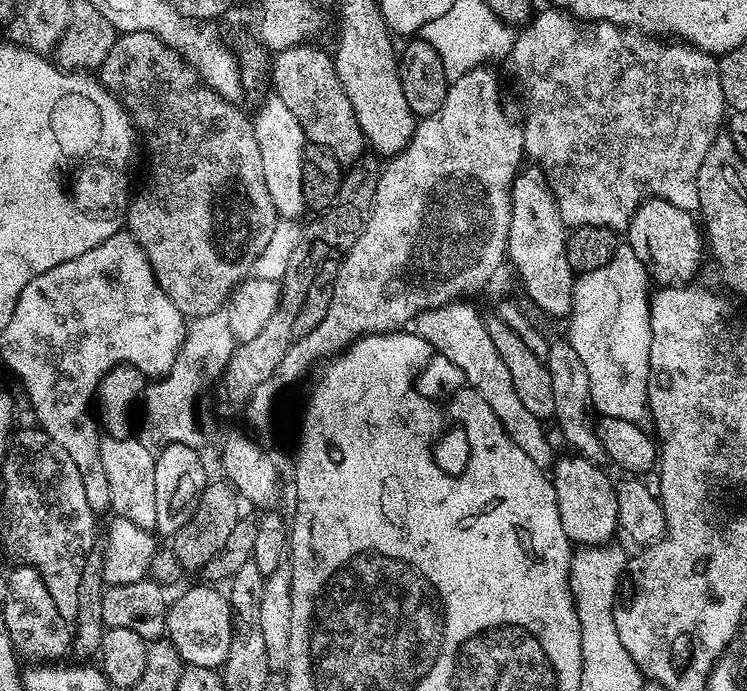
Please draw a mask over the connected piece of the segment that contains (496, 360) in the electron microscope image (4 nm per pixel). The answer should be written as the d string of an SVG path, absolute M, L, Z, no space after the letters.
M468 302L442 304L419 312L414 321L414 331L439 355L450 358L454 366L464 371L465 381L478 395L486 398L490 410L494 410L494 418L502 422L502 430L510 434L514 446L522 446L522 450L526 450L526 458L530 458L534 466L551 469L554 455L552 456L552 444L544 433L545 425L534 418L534 414L530 414L530 410L526 410L526 405L518 399L514 390L514 378L510 378L506 362L502 362L498 350L494 350L494 342L490 342L485 317L480 317Z

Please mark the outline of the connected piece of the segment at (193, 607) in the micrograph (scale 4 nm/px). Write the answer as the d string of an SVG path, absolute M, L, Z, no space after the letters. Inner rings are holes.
M201 584L198 588L188 588L176 601L167 605L164 613L164 630L169 644L176 647L184 664L206 666L207 668L219 669L223 667L229 656L230 638L232 637L232 608L229 606L227 595L216 586Z

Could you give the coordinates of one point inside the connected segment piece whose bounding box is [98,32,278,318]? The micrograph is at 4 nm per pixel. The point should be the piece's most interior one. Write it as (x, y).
(205, 200)

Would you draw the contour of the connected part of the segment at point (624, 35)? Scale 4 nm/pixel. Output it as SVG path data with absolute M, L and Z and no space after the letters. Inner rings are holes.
M553 6L553 8L548 8L548 9L546 9L546 10L545 10L545 12L540 12L540 11L537 11L537 12L536 12L536 13L535 13L535 16L534 16L534 20L535 20L535 22L530 22L530 23L528 23L528 24L526 24L526 25L525 25L525 26L524 26L524 27L523 27L523 28L522 28L522 29L521 29L521 30L520 30L520 31L519 31L519 34L518 34L518 35L517 35L517 36L516 36L516 37L515 37L515 39L513 39L513 41L512 41L512 51L511 51L511 53L510 53L510 61L511 61L511 60L512 60L512 72L513 72L513 74L514 74L514 75L516 75L516 84L517 84L517 86L518 86L518 87L520 87L520 92L521 92L521 94L522 94L522 95L524 95L524 120L523 120L523 119L522 119L522 127L523 127L523 129L524 129L524 156L525 156L525 157L527 157L527 159L529 159L529 158L530 158L530 159L532 159L532 160L533 160L533 162L534 162L534 163L536 163L536 164L537 164L537 166L536 166L536 165L535 165L535 167L536 167L536 168L537 168L537 169L539 169L539 171L540 171L540 172L541 172L541 173L542 173L542 175L543 175L543 177L544 177L544 179L545 179L545 181L546 181L546 183L547 183L547 186L548 186L548 188L549 188L549 189L550 189L550 191L552 191L552 197L554 197L554 199L555 199L555 200L556 200L556 206L557 206L557 208L558 208L558 210L559 210L559 211L560 211L560 217L562 217L562 218L563 218L563 219L564 219L564 223L565 223L565 225L568 225L568 226L571 226L571 227L572 227L572 228L581 228L581 227L582 227L582 225L584 225L584 224L589 224L589 225L590 225L590 226L602 226L602 227L603 227L603 228L611 228L611 229L613 229L613 230L624 230L624 229L627 229L627 227L628 227L628 224L629 224L629 222L630 222L630 221L631 221L631 220L632 220L632 215L634 215L634 214L635 214L635 212L636 212L636 208L637 208L637 206L639 206L639 204L642 204L642 203L644 203L644 201L645 201L645 200L647 200L647 199L649 199L649 198L655 198L655 199L657 199L657 200L665 200L665 201L666 201L666 202L670 202L670 203L671 203L671 204L673 204L673 205L674 205L674 206L678 206L678 207L679 207L679 208L681 208L681 209L682 209L682 210L686 210L686 211L687 211L687 212L691 212L691 213L695 213L695 212L696 212L696 211L697 211L697 209L699 209L699 206L700 206L700 199L699 199L699 198L698 198L698 186L697 186L697 185L696 185L696 183L697 183L697 182L698 182L698 170L699 170L699 169L700 169L700 167L701 167L701 166L702 166L702 158L706 158L706 150L708 150L708 149L709 149L709 148L710 148L710 142L712 142L712 141L713 141L713 140L714 140L714 138L715 138L715 137L716 137L716 136L717 136L717 134L718 134L718 133L719 133L719 132L720 132L720 131L721 131L721 128L722 128L722 125L723 125L723 124L724 124L724 123L725 123L725 120L726 120L726 105L725 105L725 102L724 102L724 99L723 99L723 98L722 98L722 82L721 82L721 81L720 81L720 79L719 79L719 78L718 78L718 70L719 70L719 69L720 69L720 66L719 66L719 63L718 63L718 60L717 60L717 57L716 57L716 56L715 56L715 55L713 55L713 53L710 53L710 52L704 52L704 51L703 51L703 50L701 50L701 48L693 48L693 47L692 47L692 45L691 45L691 44L686 44L686 43L683 43L683 42L669 42L669 41L668 41L668 40L667 40L667 39L664 39L664 38L657 38L657 37L656 37L656 36L655 36L655 35L652 35L652 34L649 34L649 33L647 33L647 32L638 32L638 31L636 31L636 29L634 29L634 28L621 28L621 27L620 27L620 25L619 25L619 24L605 24L605 23L603 23L603 22L600 22L600 23L597 23L597 24L596 24L596 25L595 25L595 26L592 26L592 27L589 27L589 28L592 28L592 29L590 29L590 30L589 30L589 32L579 32L579 30L578 30L578 29L576 29L576 28L575 28L575 26L576 26L576 27L577 27L577 25L576 25L576 24L575 24L575 23L572 23L572 24L573 24L573 25L572 25L572 24L564 24L564 23L566 23L566 22L567 22L567 20L570 20L570 16L569 16L569 13L568 13L568 12L567 12L567 11L564 11L564 10L561 10L561 9L560 9L560 8L559 8L559 7L556 7L556 6ZM537 22L538 22L538 23L540 23L540 24L564 24L564 25L562 25L562 26L561 26L561 28L560 28L560 33L558 33L558 34L557 34L557 36L543 36L543 34L542 34L542 33L540 33L540 28L539 28L539 26L538 26L538 25L536 25L536 23L537 23Z

